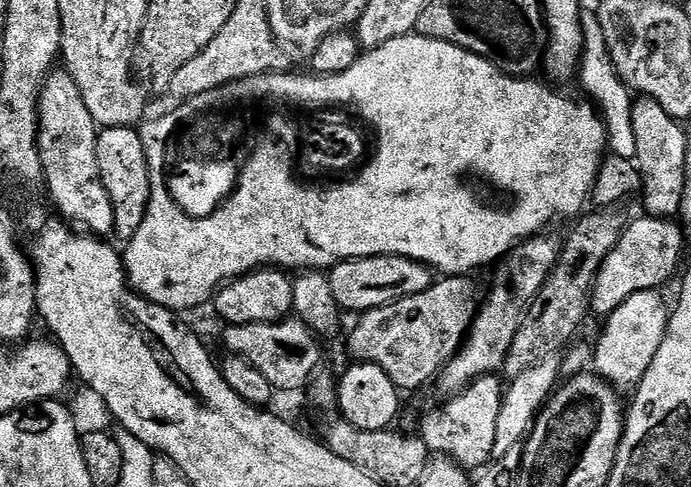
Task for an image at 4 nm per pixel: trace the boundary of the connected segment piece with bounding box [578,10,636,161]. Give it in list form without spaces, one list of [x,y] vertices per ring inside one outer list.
[[[588,10],[581,11],[580,25],[584,31],[584,54],[580,58],[578,80],[584,83],[585,90],[593,96],[591,99],[604,118],[611,155],[635,161],[636,143],[634,142],[634,122],[632,121],[633,93],[618,74],[618,70],[610,58],[597,13],[588,12]]]

